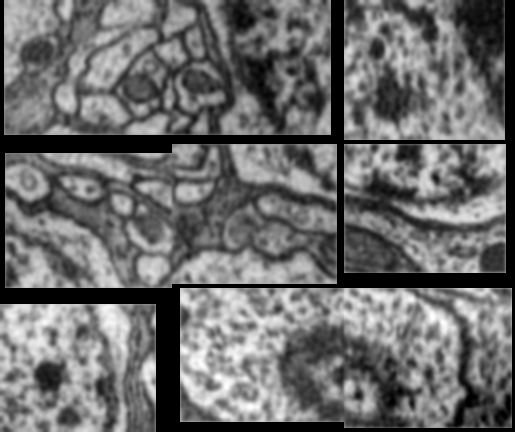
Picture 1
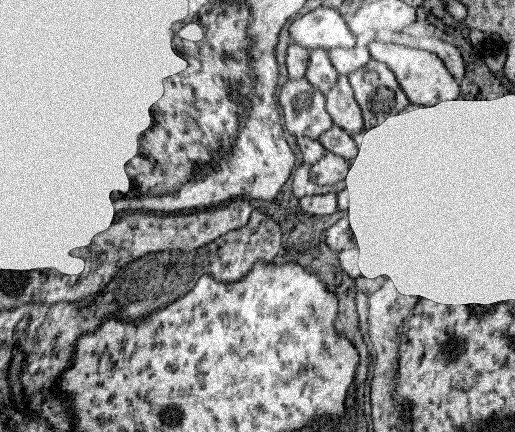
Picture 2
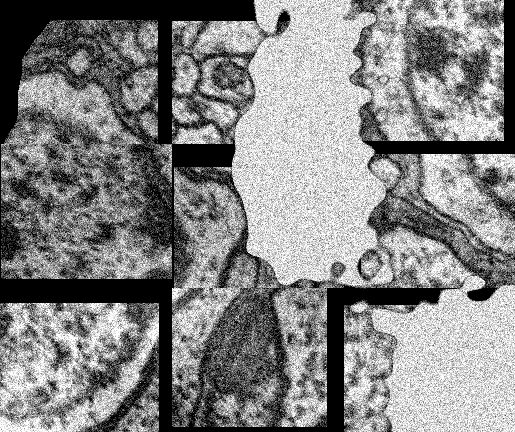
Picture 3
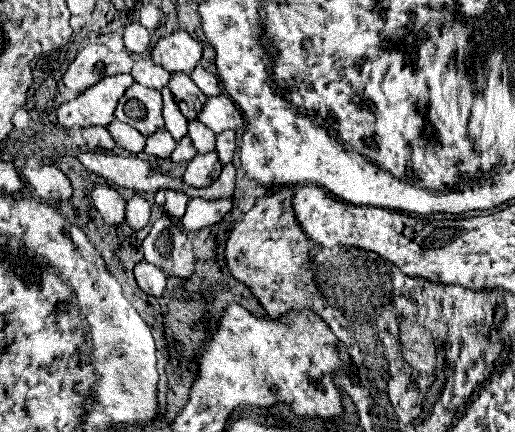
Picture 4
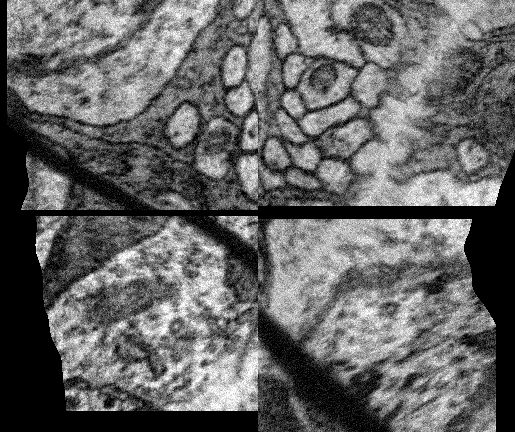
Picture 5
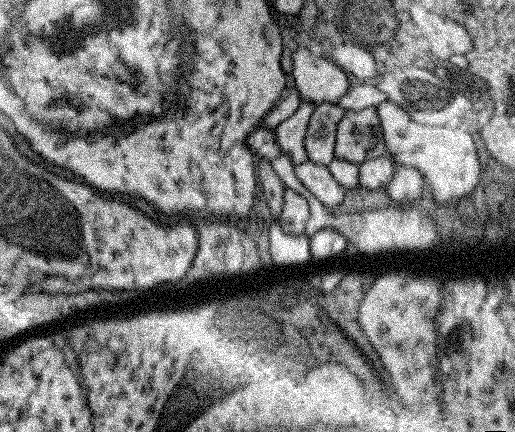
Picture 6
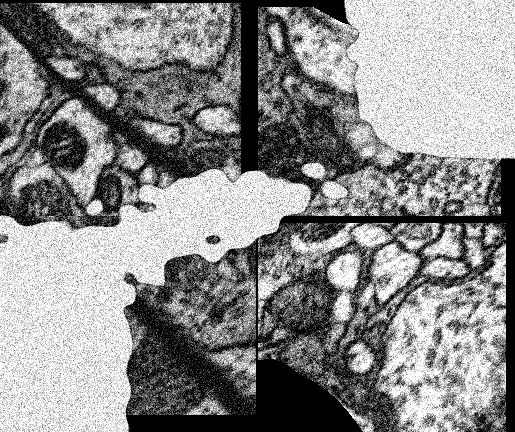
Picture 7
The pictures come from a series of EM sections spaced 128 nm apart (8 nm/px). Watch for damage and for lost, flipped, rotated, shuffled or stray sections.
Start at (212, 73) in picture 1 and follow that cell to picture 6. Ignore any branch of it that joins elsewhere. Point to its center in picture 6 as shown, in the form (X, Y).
(265, 141)

